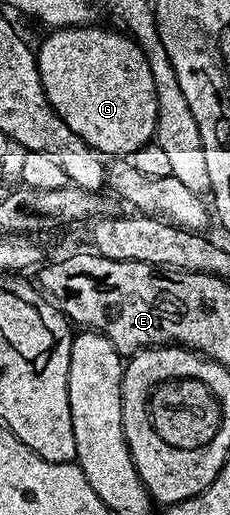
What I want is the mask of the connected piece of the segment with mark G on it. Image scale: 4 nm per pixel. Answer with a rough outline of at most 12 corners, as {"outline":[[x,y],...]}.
{"outline":[[62,27],[36,51],[50,105],[104,157],[156,133],[127,34]]}

